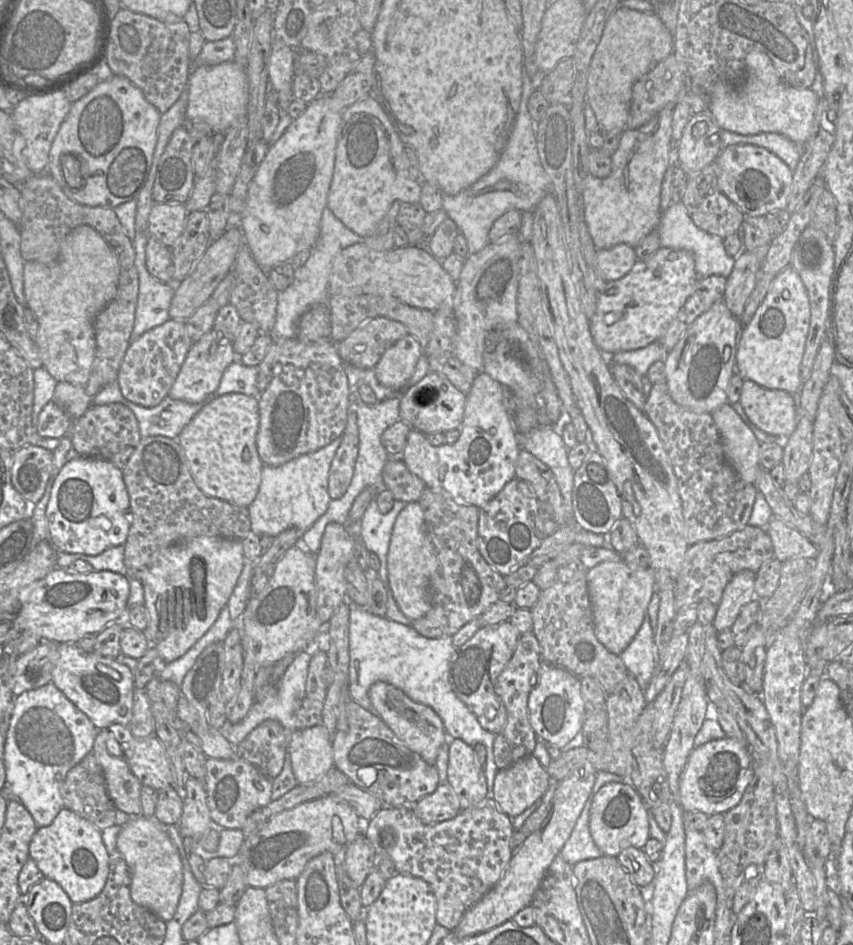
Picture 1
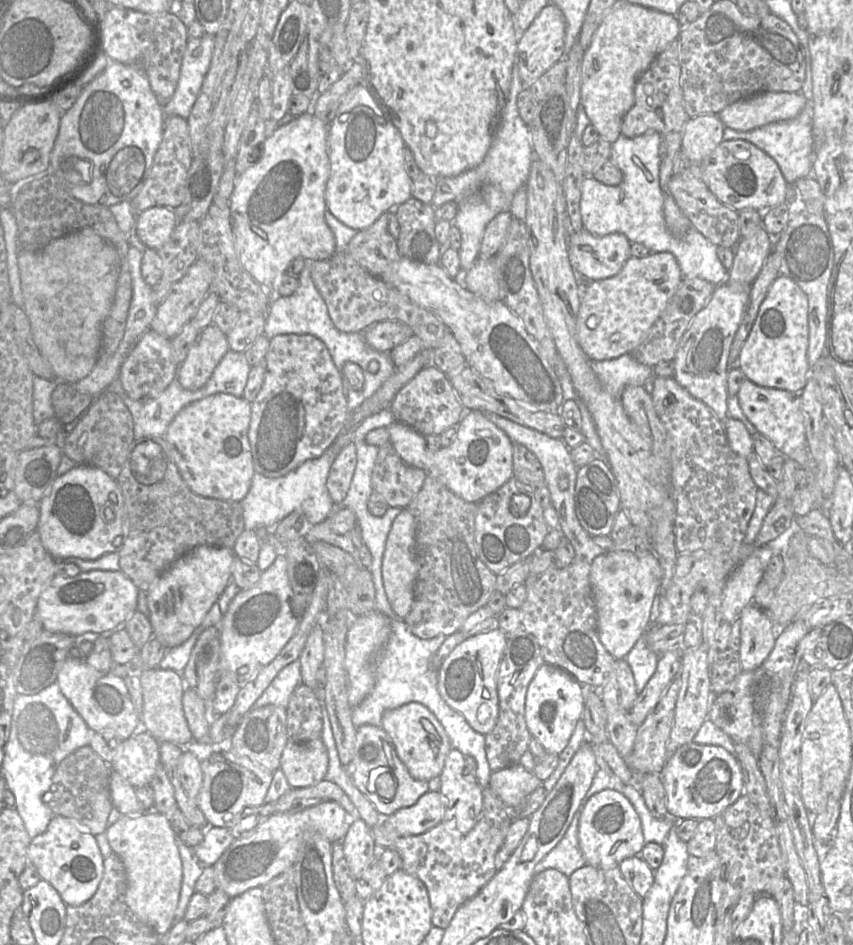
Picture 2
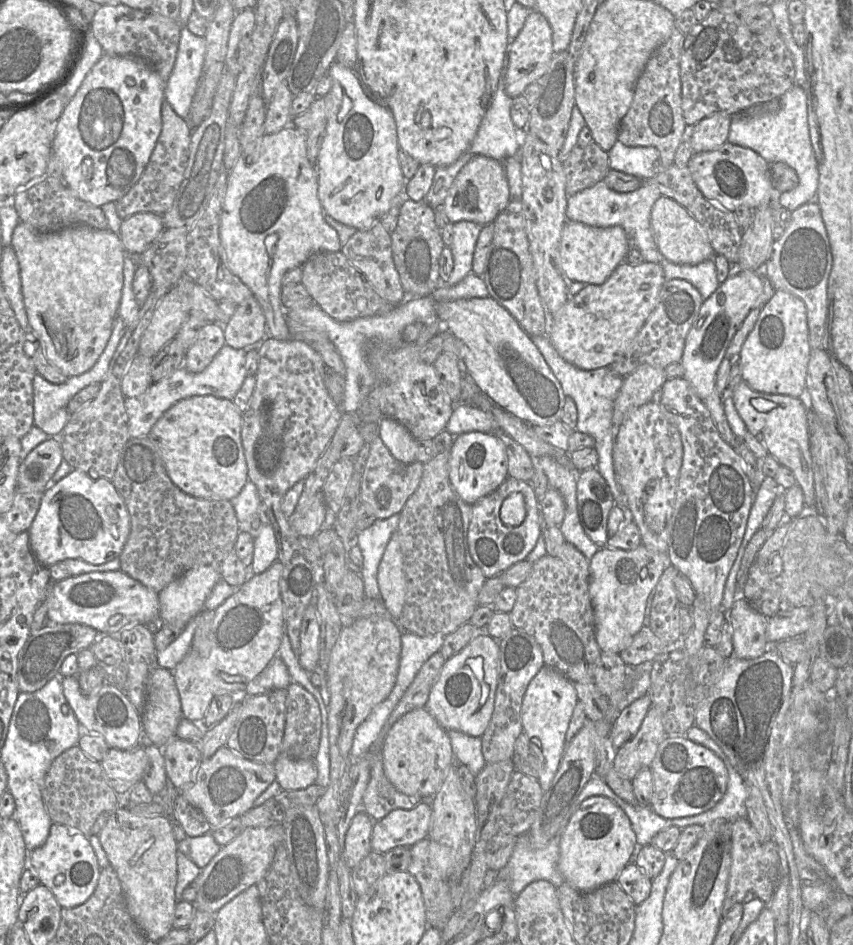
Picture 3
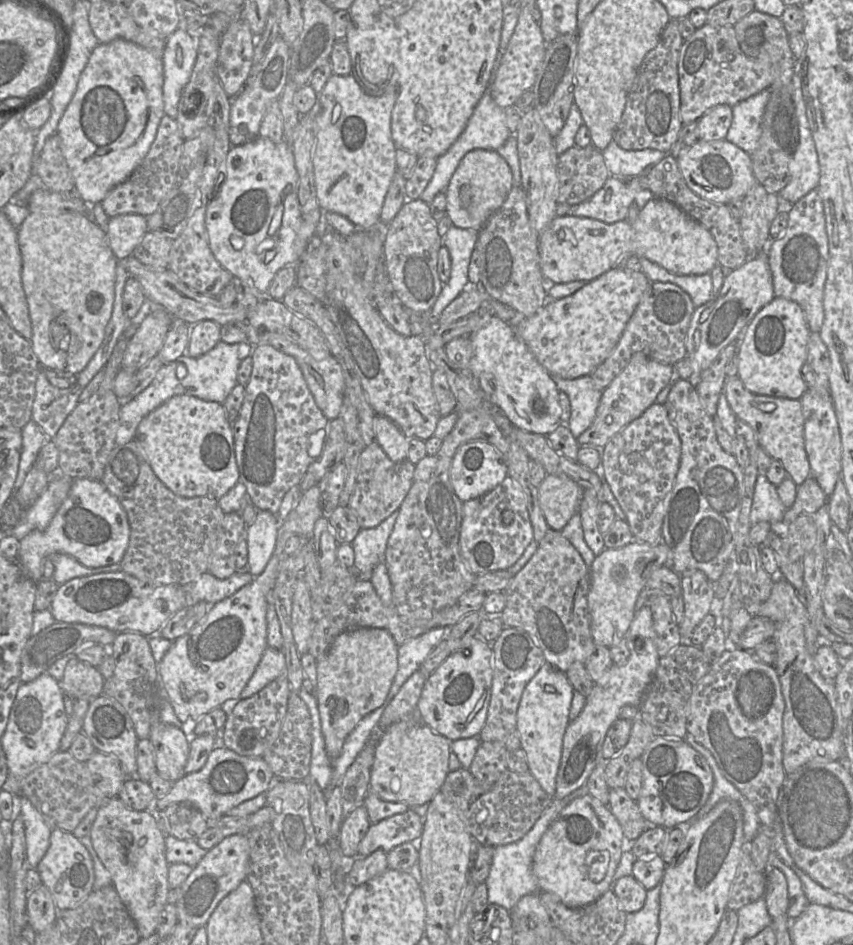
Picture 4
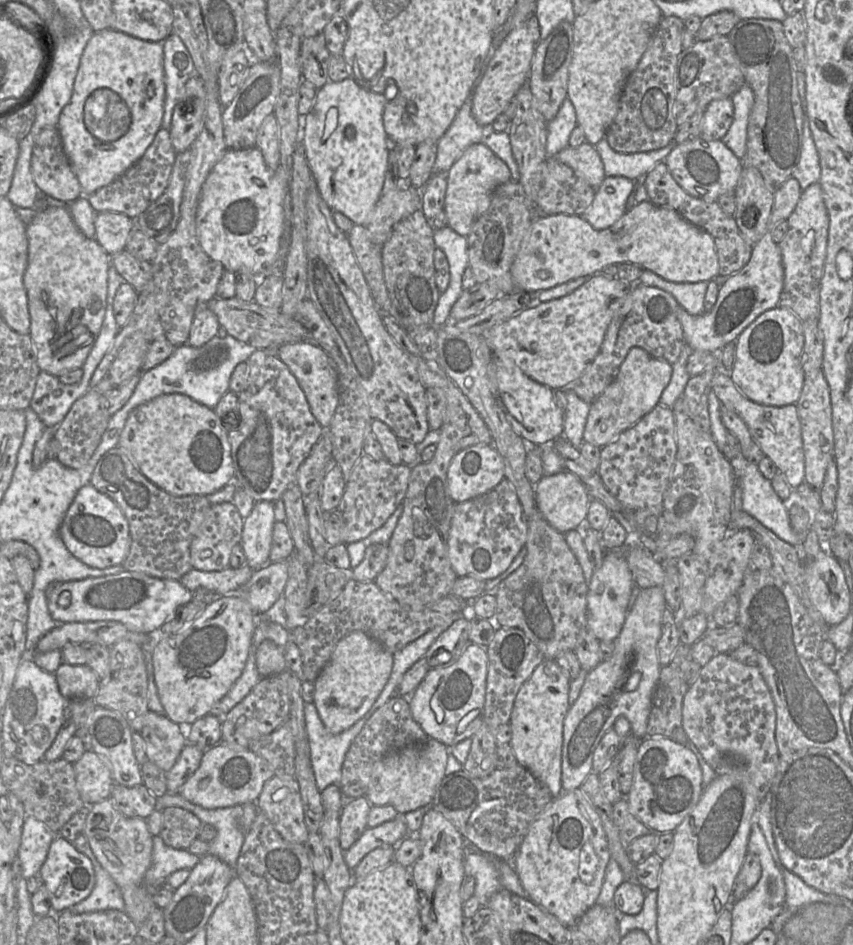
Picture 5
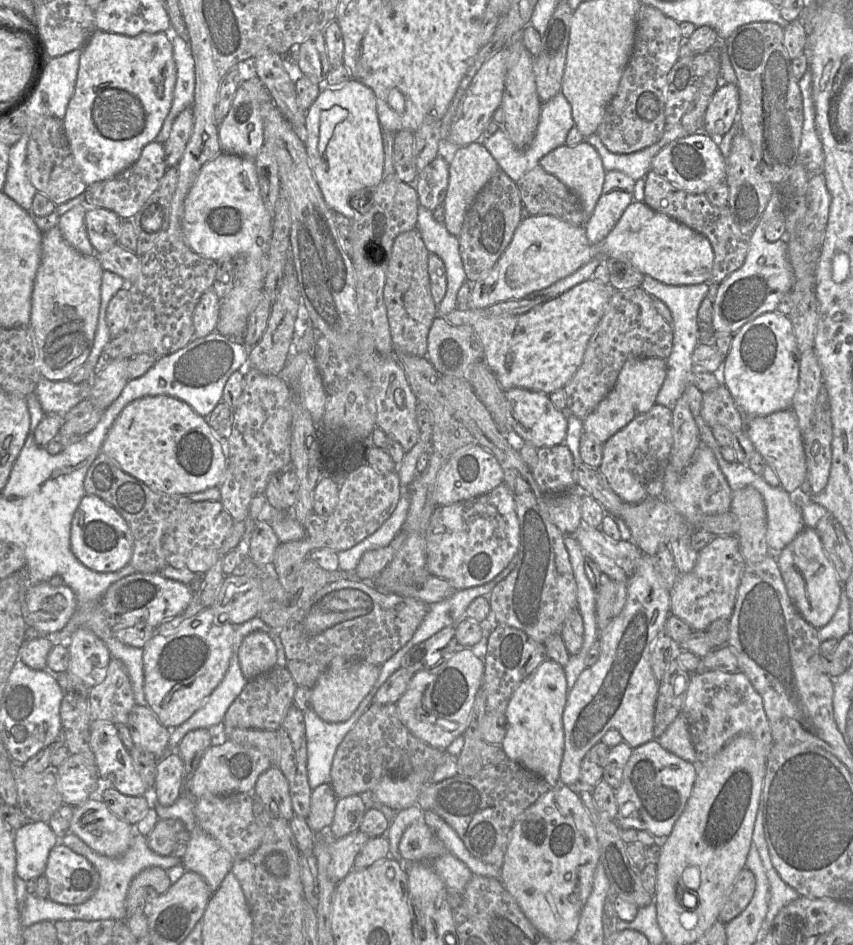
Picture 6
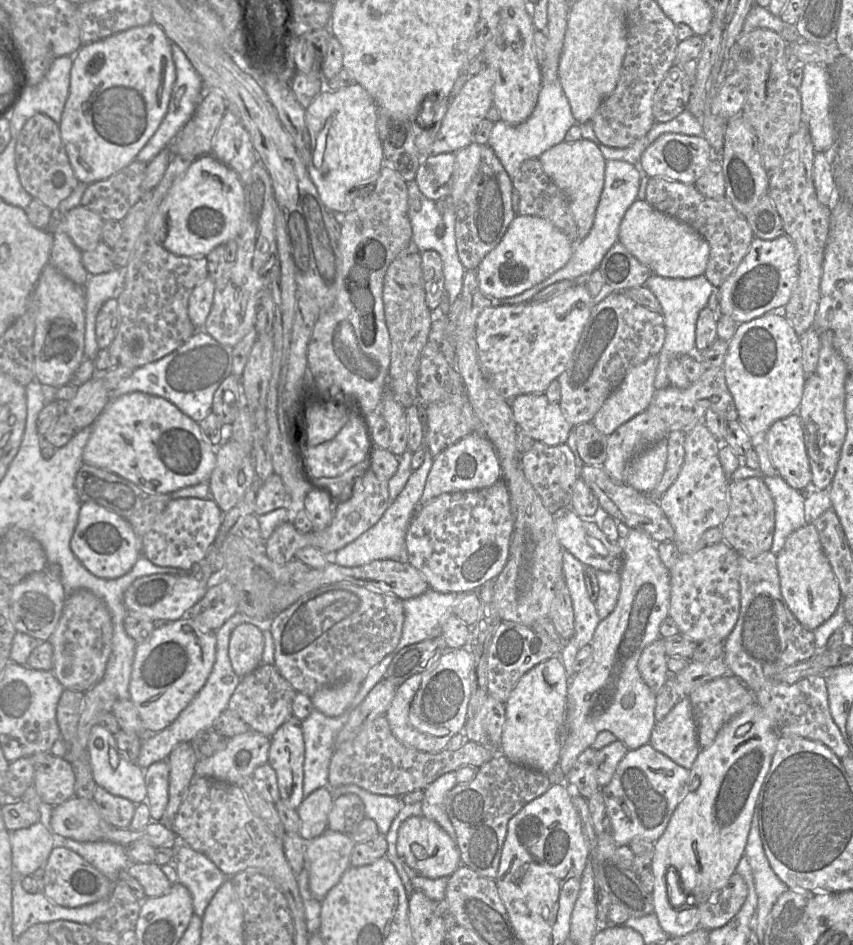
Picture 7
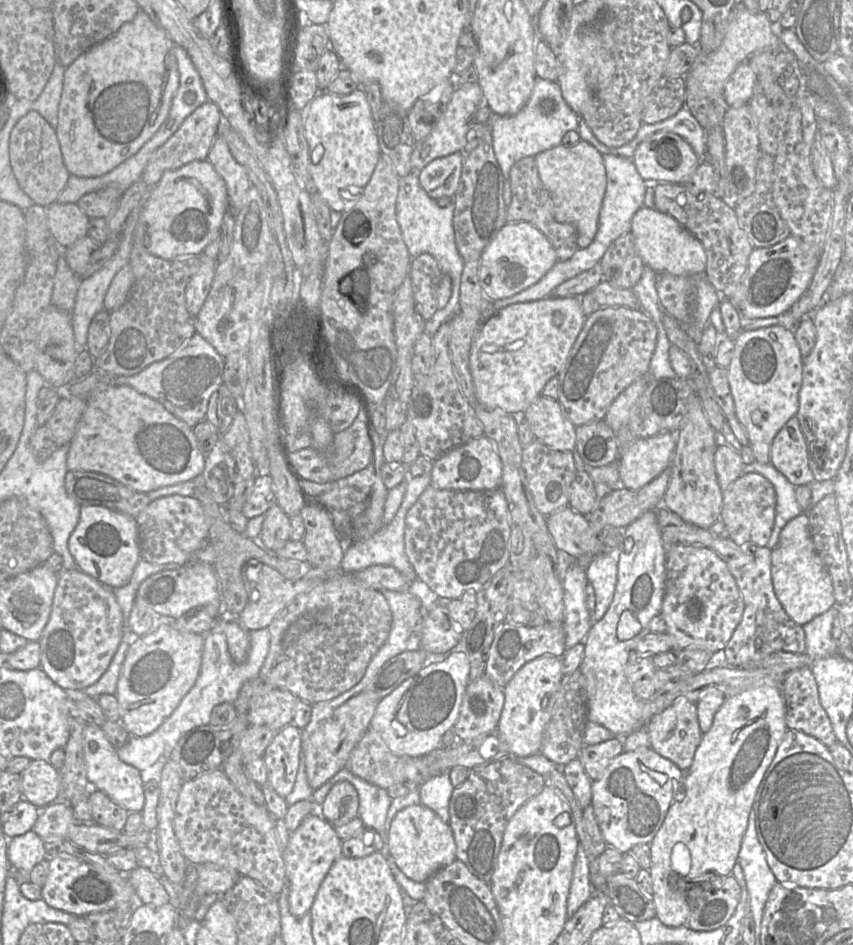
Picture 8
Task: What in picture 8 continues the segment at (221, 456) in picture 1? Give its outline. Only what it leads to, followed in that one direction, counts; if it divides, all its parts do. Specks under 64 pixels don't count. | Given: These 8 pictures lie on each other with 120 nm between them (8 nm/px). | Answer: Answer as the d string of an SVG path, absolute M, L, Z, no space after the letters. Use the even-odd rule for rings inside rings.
M127 385L98 386L88 397L86 408L69 443L69 471L91 471L113 478L129 488L149 493L162 487L202 478L206 455L199 448L193 428L170 413L159 401Z

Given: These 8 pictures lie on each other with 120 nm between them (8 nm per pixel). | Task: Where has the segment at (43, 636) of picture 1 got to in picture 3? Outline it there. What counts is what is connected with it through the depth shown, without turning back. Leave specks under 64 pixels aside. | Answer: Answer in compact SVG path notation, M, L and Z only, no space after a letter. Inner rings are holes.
M121 570L90 572L51 583L47 611L50 624L82 624L95 629L100 635L116 636L130 626L154 621L159 621L158 593Z

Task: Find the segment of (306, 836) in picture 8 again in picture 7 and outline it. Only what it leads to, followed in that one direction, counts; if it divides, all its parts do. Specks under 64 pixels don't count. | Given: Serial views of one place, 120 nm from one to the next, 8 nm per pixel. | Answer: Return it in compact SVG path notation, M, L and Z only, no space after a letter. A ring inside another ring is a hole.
M330 829L305 842L309 889L316 899L322 901L351 866L350 858L355 844L349 834Z

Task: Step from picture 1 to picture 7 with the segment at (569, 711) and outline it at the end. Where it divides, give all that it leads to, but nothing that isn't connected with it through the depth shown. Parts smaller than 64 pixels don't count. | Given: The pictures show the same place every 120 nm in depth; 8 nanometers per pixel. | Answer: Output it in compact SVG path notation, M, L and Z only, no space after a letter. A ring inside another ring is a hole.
M556 656L537 664L519 679L505 703L505 723L501 736L501 752L505 757L544 774L554 770L566 740L568 685L565 668Z

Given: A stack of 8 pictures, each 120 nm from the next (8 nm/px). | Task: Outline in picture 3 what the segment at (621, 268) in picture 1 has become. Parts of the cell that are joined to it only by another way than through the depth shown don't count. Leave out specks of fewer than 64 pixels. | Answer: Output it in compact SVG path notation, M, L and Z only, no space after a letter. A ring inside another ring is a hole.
M567 221L560 242L561 269L568 282L588 285L603 284L623 263L628 251L628 237L620 226L593 227L580 222Z

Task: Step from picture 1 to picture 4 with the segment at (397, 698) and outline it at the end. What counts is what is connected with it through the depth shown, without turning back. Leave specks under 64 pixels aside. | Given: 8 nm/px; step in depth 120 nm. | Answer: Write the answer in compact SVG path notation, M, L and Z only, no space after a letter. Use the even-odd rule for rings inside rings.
M421 721L392 724L376 745L369 793L383 801L404 803L409 808L428 804L449 773L450 743L449 739Z

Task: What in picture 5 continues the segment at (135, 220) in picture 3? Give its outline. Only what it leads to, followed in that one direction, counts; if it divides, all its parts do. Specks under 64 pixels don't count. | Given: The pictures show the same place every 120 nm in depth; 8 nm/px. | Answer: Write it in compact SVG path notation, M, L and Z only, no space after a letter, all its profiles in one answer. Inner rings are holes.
M99 212L95 215L95 239L110 256L125 250L135 220L123 213Z

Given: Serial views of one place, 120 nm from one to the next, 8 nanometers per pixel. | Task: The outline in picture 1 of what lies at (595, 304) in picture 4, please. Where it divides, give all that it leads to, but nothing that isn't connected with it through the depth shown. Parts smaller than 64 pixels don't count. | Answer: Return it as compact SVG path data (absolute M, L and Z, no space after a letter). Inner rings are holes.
M660 247L650 257L638 259L624 277L607 282L605 291L597 294L596 311L589 320L590 333L595 345L603 354L610 356L643 348L658 341L693 292L698 279L693 255L687 250Z

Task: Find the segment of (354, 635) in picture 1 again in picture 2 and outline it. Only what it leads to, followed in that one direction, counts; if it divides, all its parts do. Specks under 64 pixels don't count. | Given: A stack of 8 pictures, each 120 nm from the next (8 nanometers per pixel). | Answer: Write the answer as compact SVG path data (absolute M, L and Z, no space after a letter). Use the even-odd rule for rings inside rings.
M390 620L391 634L376 663L376 681L370 694L352 709L352 722L355 728L362 725L382 725L382 716L386 710L395 709L411 702L426 706L444 727L451 746L465 757L471 756L477 763L476 781L484 787L490 787L492 770L489 766L485 735L475 731L462 714L452 709L438 691L438 668L432 667L432 659L444 642L446 635L432 639L415 636L403 620Z

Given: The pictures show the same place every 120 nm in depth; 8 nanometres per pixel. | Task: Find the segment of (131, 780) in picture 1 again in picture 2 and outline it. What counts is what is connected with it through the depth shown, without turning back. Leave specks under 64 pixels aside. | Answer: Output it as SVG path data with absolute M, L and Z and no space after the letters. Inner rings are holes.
M111 770L110 772L109 790L113 807L122 816L142 815L145 814L147 811L155 811L154 808L152 810L144 809L144 807L136 797L135 788L133 788L120 774L118 774L114 770Z

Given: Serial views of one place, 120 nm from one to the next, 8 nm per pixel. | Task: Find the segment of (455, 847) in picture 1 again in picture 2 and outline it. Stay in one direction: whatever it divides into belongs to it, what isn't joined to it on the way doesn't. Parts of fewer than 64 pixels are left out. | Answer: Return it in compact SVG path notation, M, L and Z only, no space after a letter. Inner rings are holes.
M484 787L481 816L466 834L456 829L455 819L441 822L420 835L402 836L388 819L383 818L372 828L372 832L379 851L396 850L403 861L402 870L424 883L432 910L432 925L446 929L458 908L474 897L497 873L495 856L503 846L514 819L517 819L515 811L510 811L490 787Z

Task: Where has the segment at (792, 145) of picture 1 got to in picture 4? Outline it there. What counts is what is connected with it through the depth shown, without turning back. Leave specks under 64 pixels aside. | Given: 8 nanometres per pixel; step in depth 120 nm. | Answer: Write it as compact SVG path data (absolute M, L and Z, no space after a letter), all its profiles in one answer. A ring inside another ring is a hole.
M798 71L793 75L791 84L799 125L799 143L789 162L791 179L778 195L781 201L794 204L810 191L818 188L820 165L807 119L806 106L802 95L802 81ZM765 89L734 105L732 123L725 140L751 155L758 146L769 99L770 92Z

